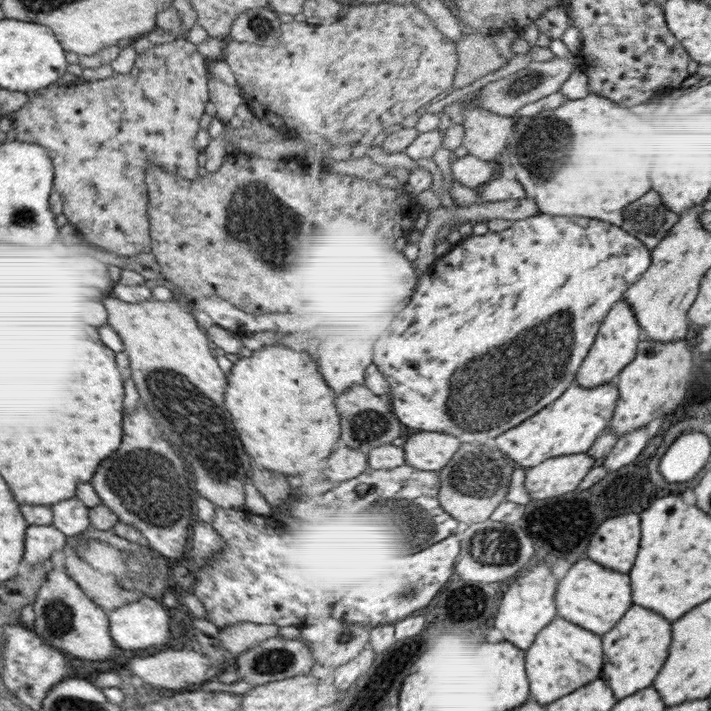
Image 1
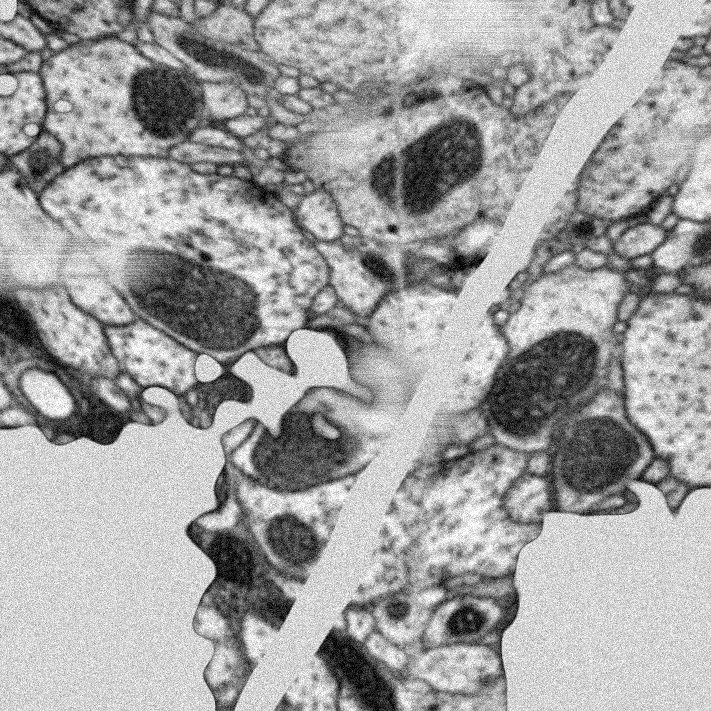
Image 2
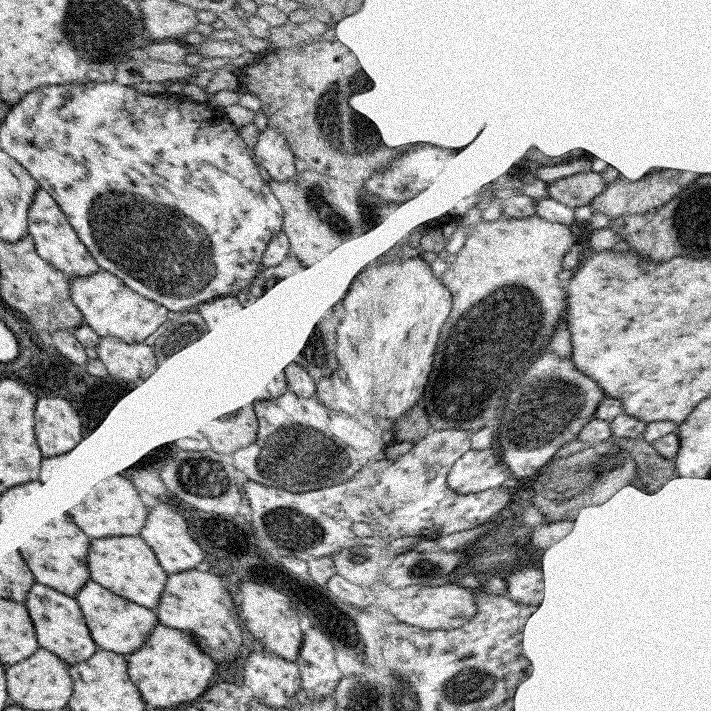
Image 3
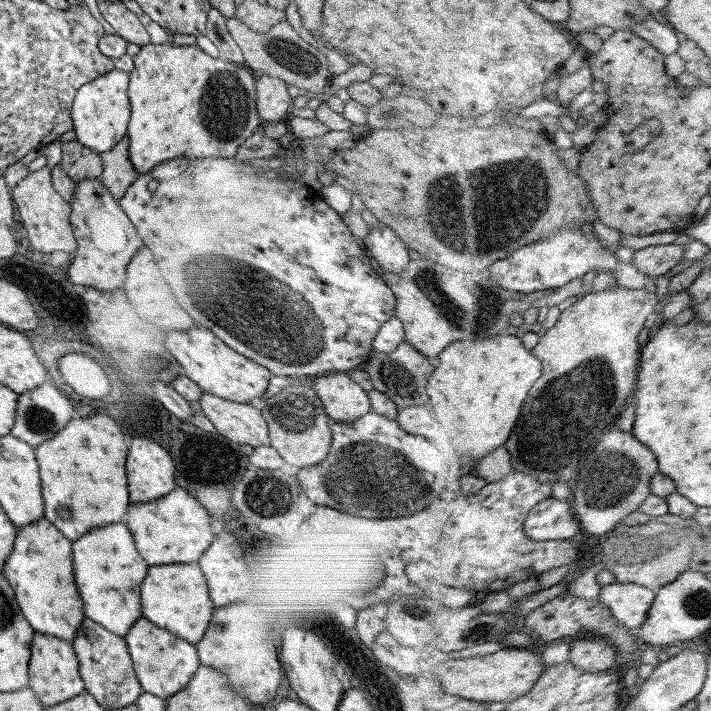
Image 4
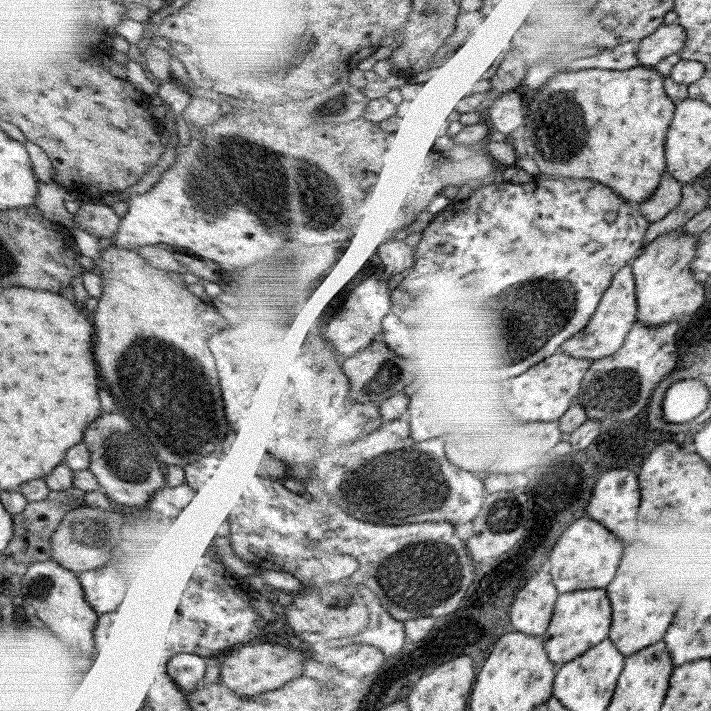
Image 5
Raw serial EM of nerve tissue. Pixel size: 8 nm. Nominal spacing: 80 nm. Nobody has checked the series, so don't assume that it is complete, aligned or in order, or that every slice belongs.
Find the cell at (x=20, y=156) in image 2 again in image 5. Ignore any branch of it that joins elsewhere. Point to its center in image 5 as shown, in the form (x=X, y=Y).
(x=669, y=195)

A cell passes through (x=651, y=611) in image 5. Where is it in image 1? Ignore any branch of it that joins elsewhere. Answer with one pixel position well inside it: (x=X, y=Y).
(x=638, y=646)

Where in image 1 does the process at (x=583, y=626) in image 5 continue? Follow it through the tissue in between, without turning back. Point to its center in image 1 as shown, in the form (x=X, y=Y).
(x=565, y=655)

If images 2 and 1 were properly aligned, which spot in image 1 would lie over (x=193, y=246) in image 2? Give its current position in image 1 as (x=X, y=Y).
(x=509, y=318)

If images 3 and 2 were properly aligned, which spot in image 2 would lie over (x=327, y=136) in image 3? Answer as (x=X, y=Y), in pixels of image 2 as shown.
(x=376, y=204)

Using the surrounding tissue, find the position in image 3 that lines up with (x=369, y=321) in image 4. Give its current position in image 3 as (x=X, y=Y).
(x=255, y=240)

